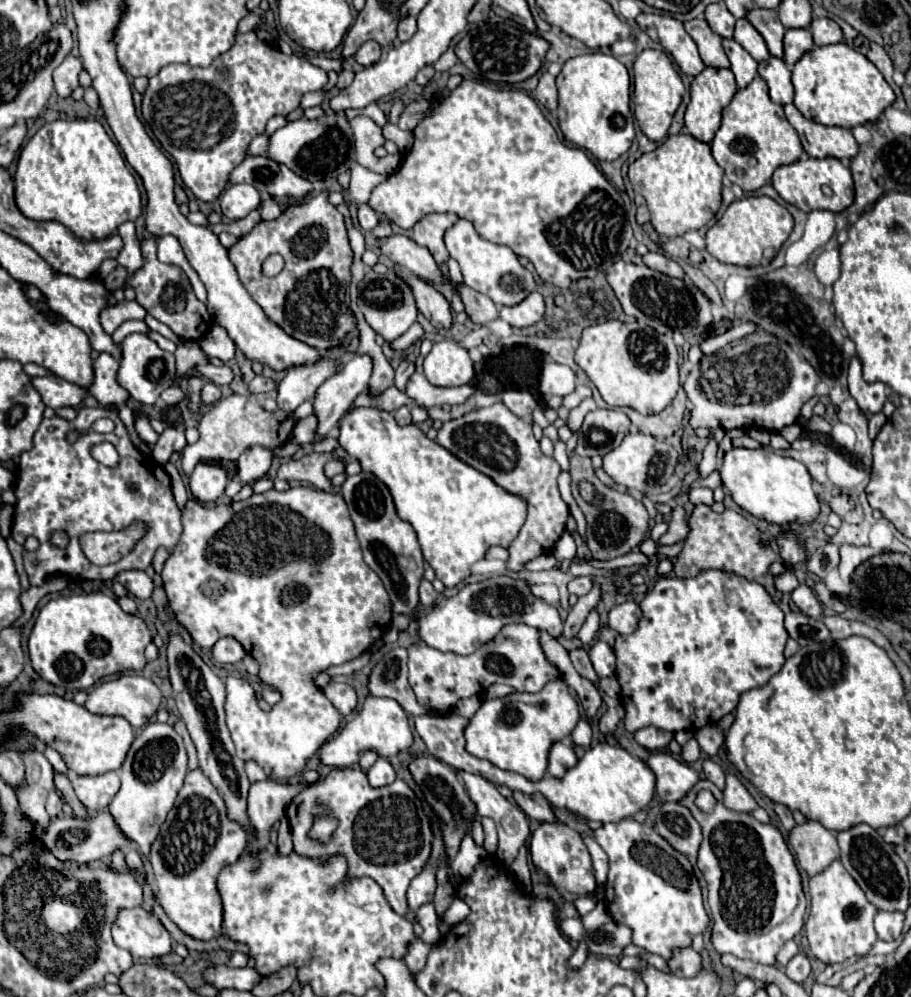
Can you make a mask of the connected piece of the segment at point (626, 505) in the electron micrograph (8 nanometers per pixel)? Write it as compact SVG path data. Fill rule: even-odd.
M572 455L570 457L570 475L572 475L572 495L574 495L576 503L580 505L580 509L584 511L586 521L588 521L588 549L590 549L592 557L600 559L600 561L614 559L614 557L630 553L634 547L638 547L642 543L644 535L648 533L648 521L650 521L648 511L644 509L644 505L638 499L634 499L632 495L616 493L612 487L604 485L594 475L594 467L592 467L592 461L588 457ZM580 479L588 479L604 495L604 503L600 507L592 507L580 497L580 493L578 493L578 481Z

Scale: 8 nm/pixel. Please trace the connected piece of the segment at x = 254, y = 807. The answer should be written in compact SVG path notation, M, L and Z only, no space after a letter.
M260 781L250 787L248 795L248 821L256 833L256 841L250 841L252 849L270 843L272 825L284 817L284 811L292 797L300 791L298 785L286 785L278 781Z

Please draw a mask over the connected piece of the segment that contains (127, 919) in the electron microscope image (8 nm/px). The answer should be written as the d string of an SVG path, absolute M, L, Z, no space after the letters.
M142 907L120 909L112 923L112 937L118 947L130 951L136 959L162 957L172 951L164 925Z

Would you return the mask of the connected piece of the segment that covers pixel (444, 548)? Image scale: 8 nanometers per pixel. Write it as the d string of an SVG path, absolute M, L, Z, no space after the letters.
M352 407L340 419L338 443L350 457L360 461L362 471L374 473L392 491L398 515L414 527L424 559L430 563L430 567L436 571L436 577L446 587L454 587L462 579L466 579L470 575L468 567L474 561L482 559L490 545L508 547L526 521L524 499L506 493L496 483L492 483L492 479L458 461L436 441L430 441L418 427L398 427L392 413L388 411L376 407Z

